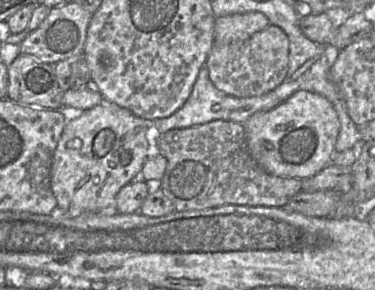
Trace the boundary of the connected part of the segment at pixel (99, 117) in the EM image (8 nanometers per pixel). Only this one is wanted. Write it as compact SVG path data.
M105 99L68 120L55 148L51 164L50 184L57 201L57 212L67 217L78 217L113 206L119 190L140 177L142 167L148 159L149 142L146 132L153 124L152 120L140 118Z

